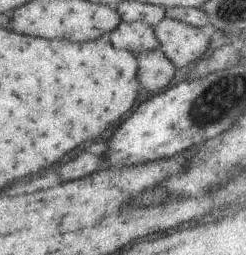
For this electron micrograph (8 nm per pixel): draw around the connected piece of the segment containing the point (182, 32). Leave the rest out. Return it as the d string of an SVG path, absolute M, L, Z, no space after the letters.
M165 16L154 29L158 47L177 69L192 65L208 48L209 38L202 29L178 19Z

